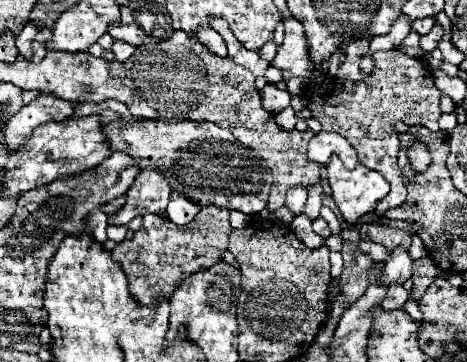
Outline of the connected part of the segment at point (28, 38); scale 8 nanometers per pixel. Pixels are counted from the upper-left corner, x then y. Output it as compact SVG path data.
M27 22L27 24L25 24L25 28L21 30L21 34L19 34L19 36L15 36L17 50L19 50L19 54L21 54L21 56L25 56L27 60L31 58L31 42L33 42L35 34L37 34L37 26L35 26L33 22Z

